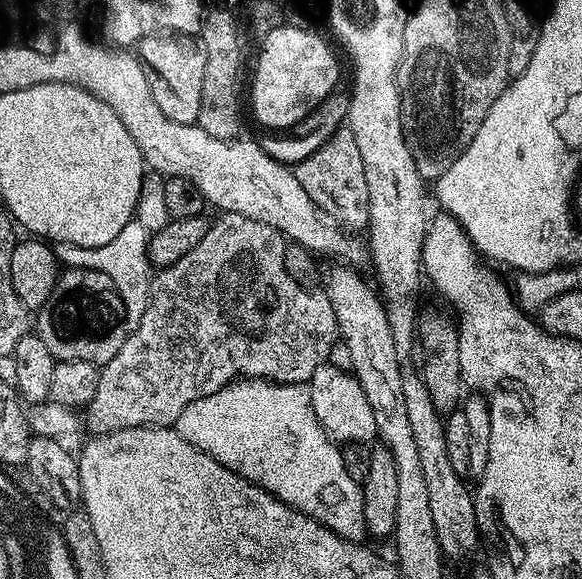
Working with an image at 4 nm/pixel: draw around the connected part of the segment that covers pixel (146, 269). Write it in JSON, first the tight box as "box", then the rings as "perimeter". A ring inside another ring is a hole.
{"box":[51,219,154,322],"perimeter":[[[134,219],[126,224],[119,235],[108,244],[98,245],[96,248],[84,248],[82,245],[56,242],[51,247],[61,265],[69,269],[95,270],[112,280],[118,297],[125,306],[126,320],[137,322],[143,318],[147,310],[147,300],[150,299],[150,281],[154,275],[152,263],[148,257],[149,237],[150,233]],[[106,262],[110,262],[110,270],[106,270]]]}

